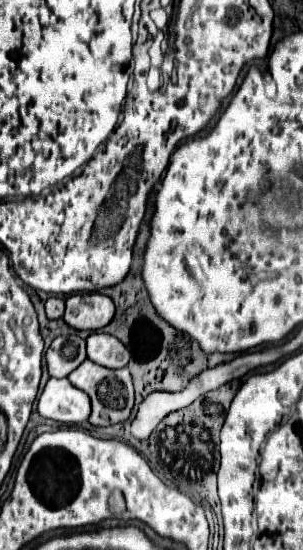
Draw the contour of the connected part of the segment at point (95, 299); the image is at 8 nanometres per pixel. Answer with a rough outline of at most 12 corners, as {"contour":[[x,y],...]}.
{"contour":[[73,294],[63,320],[75,330],[99,330],[115,316],[105,294]]}

